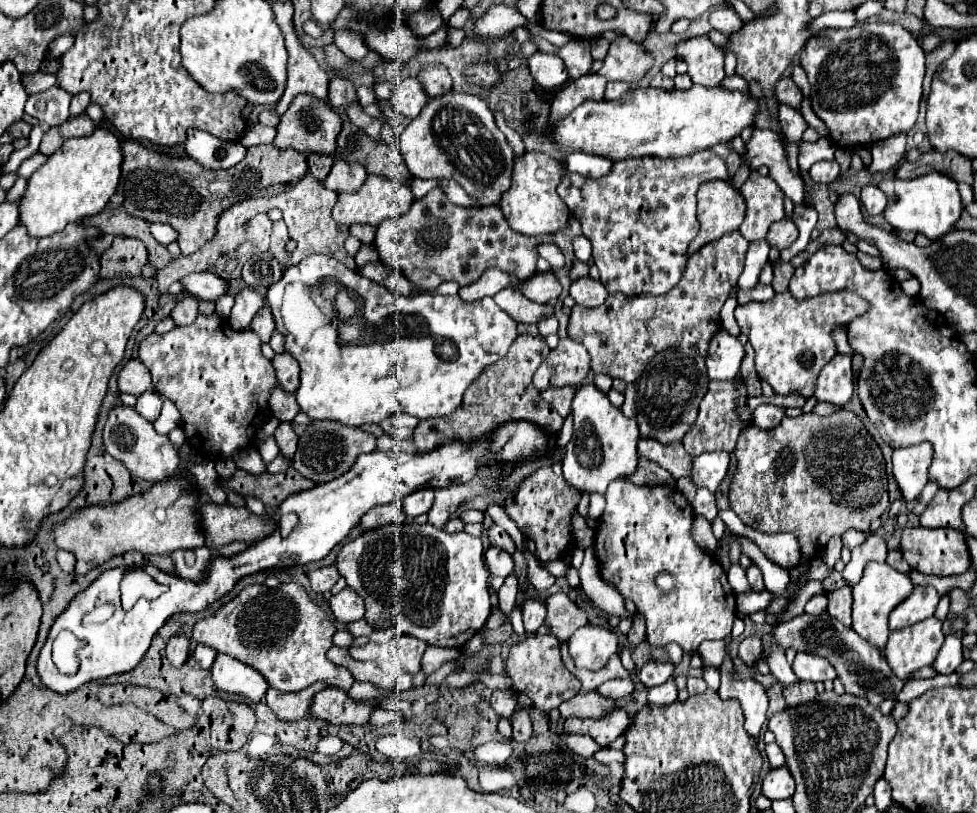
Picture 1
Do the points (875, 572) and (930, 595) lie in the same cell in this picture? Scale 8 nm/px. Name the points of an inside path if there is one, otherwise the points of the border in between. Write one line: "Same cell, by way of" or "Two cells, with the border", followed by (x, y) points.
Two cells, with the border (889, 633), (889, 617), (892, 610), (906, 600), (912, 594), (915, 587)

